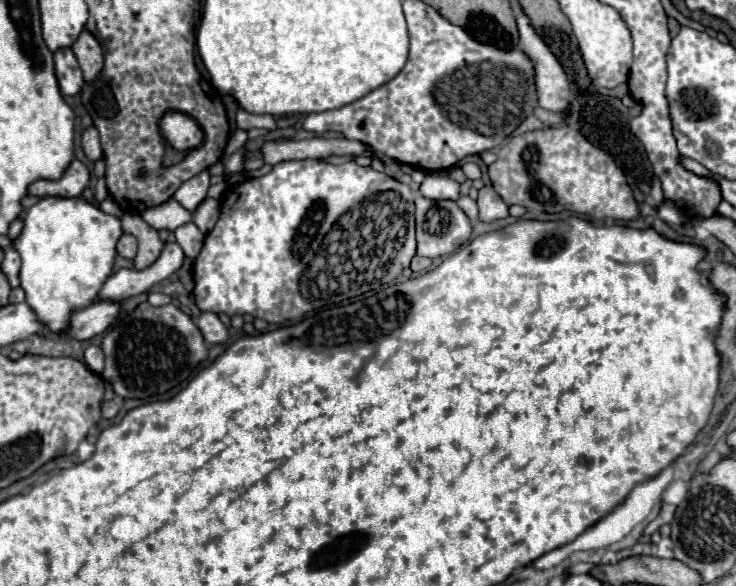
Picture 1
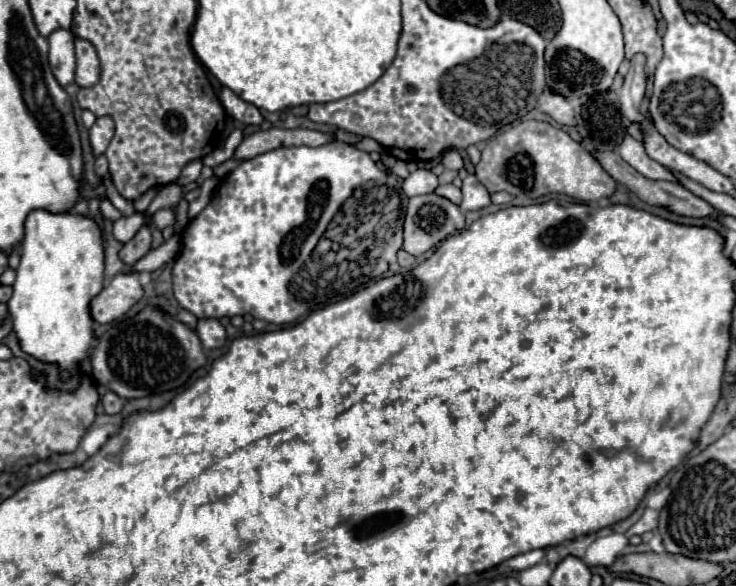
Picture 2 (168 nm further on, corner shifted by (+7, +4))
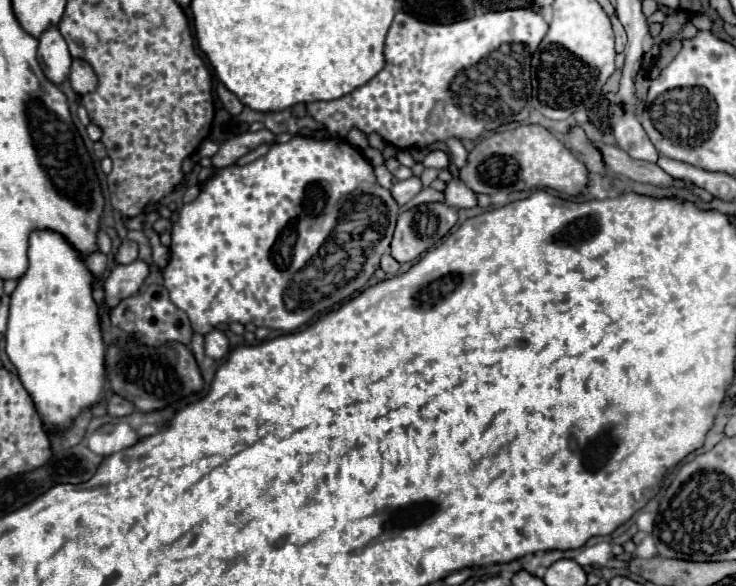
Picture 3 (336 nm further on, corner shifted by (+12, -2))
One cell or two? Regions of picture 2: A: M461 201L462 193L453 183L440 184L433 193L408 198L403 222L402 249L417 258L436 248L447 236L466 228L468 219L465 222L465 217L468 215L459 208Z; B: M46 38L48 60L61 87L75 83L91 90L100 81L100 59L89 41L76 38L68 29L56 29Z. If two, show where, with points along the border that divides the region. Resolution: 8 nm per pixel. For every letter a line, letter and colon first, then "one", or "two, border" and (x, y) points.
A: two, border (433, 193), (444, 196), (458, 206)
B: two, border (75, 37), (73, 39), (75, 56), (74, 82)

